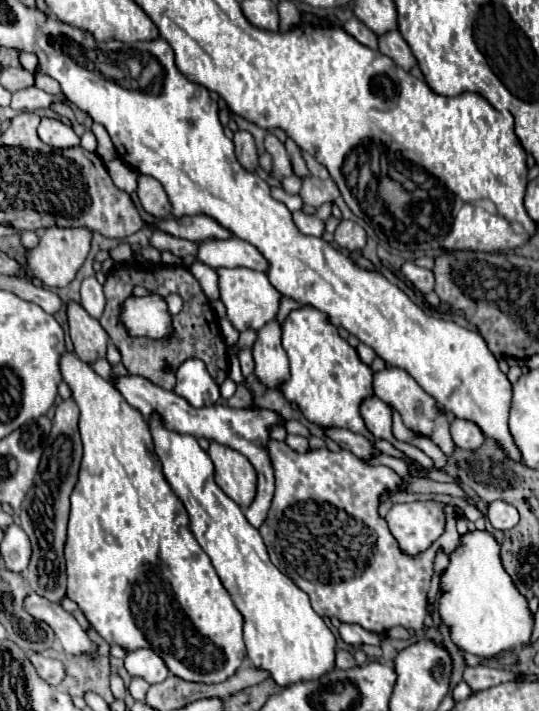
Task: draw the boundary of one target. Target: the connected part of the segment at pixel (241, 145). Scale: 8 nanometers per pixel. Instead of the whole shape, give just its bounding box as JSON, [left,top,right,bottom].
[235,130,257,172]

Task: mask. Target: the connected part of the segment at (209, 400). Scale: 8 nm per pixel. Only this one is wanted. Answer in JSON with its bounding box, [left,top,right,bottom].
[173,360,221,408]

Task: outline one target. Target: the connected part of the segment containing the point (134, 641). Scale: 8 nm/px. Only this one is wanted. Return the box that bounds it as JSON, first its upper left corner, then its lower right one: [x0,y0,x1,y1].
[59,352,247,684]

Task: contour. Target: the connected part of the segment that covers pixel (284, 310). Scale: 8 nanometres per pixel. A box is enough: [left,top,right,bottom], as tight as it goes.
[277,296,303,324]

